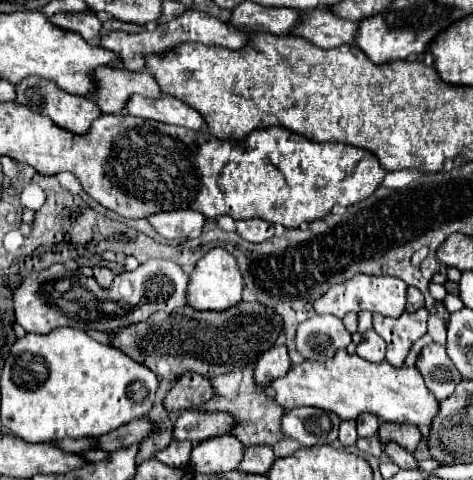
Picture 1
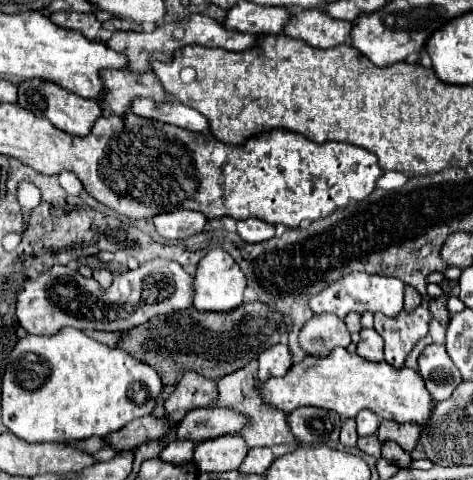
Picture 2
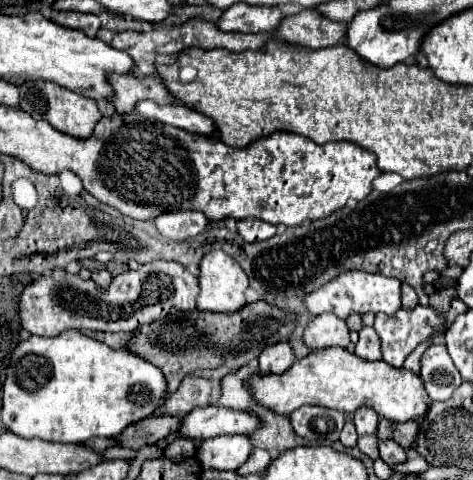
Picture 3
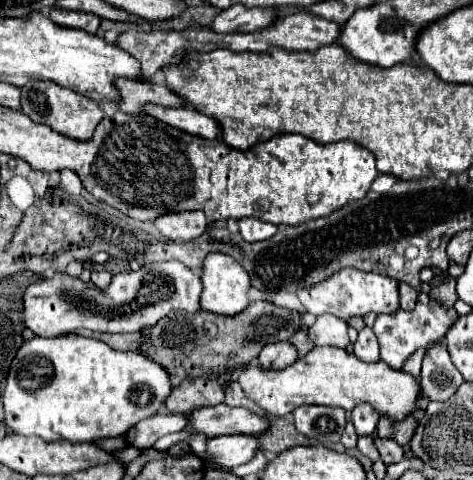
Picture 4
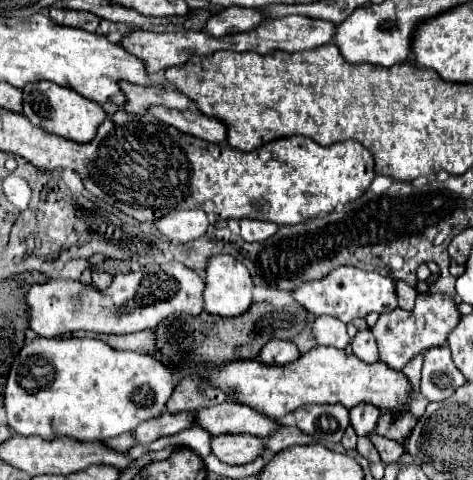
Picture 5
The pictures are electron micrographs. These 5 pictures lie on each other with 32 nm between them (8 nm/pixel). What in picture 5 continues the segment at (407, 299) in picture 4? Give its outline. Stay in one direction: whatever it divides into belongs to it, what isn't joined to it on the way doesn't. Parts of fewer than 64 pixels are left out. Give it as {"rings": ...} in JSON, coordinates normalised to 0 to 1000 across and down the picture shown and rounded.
{"rings":[[[837,583],[837,617],[841,617],[841,638],[854,646],[871,646],[875,642],[875,625],[879,625],[879,604],[863,592],[854,592],[850,583]]]}

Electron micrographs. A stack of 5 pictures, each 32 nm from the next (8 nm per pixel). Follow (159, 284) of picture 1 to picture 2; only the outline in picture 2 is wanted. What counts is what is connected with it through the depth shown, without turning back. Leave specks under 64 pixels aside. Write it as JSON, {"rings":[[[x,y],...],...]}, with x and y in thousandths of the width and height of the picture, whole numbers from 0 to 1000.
{"rings":[[[317,542],[288,563],[241,575],[228,604],[216,604],[195,579],[173,579],[165,567],[144,567],[140,554],[114,554],[97,571],[63,579],[38,608],[38,671],[59,696],[110,700],[131,683],[165,688],[224,688],[266,692],[326,658],[355,654],[364,646],[406,642],[410,575],[397,571],[376,546]]]}

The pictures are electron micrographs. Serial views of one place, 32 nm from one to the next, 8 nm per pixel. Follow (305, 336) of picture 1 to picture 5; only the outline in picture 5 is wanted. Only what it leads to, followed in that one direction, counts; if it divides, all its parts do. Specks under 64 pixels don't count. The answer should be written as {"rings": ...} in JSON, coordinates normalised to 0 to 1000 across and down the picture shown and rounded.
{"rings":[[[672,658],[660,679],[660,696],[672,717],[706,721],[727,729],[740,717],[740,700],[732,696],[732,675],[710,667],[706,658]]]}

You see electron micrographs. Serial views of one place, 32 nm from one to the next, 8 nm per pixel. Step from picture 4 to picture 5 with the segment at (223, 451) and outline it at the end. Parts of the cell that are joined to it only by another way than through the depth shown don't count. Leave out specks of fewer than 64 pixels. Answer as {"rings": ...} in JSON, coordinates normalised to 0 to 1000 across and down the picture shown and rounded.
{"rings":[[[474,904],[448,917],[448,942],[478,967],[520,967],[554,950],[567,933],[533,904]]]}

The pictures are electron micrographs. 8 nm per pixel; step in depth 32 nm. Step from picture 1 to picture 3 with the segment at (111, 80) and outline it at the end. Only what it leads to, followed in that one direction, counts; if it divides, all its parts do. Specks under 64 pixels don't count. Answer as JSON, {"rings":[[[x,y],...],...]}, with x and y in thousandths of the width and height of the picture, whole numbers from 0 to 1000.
{"rings":[[[237,158],[245,208],[233,208],[245,233],[279,238],[296,208],[326,208],[330,217],[368,217],[368,200],[326,158]]]}

